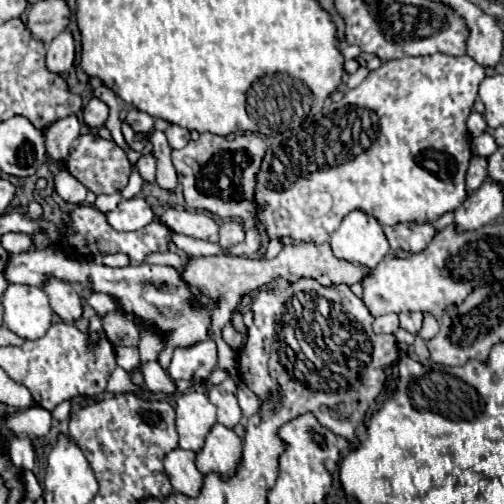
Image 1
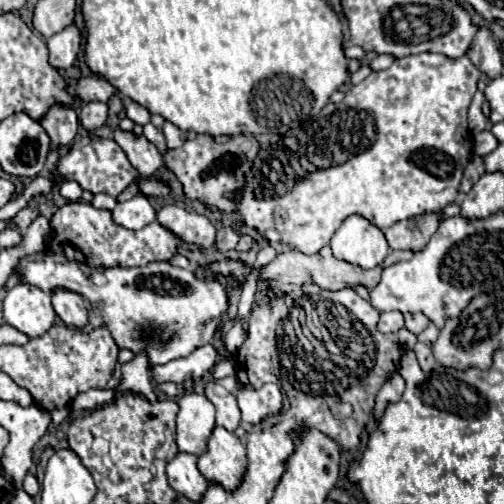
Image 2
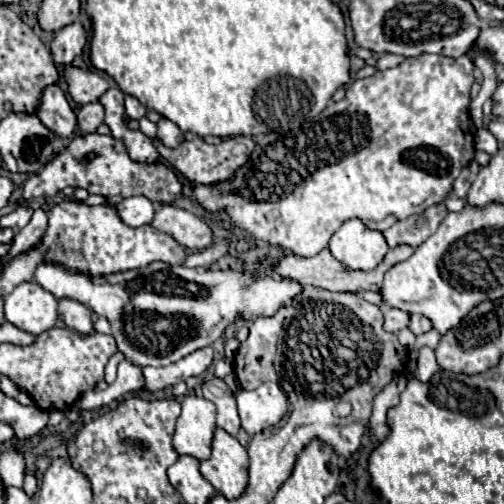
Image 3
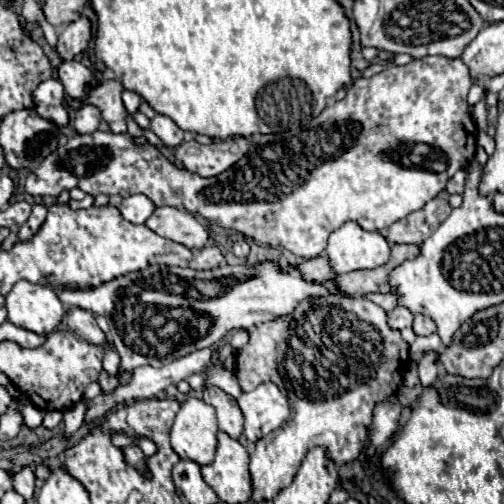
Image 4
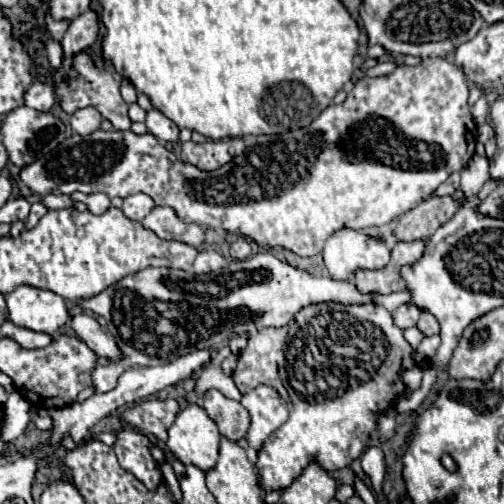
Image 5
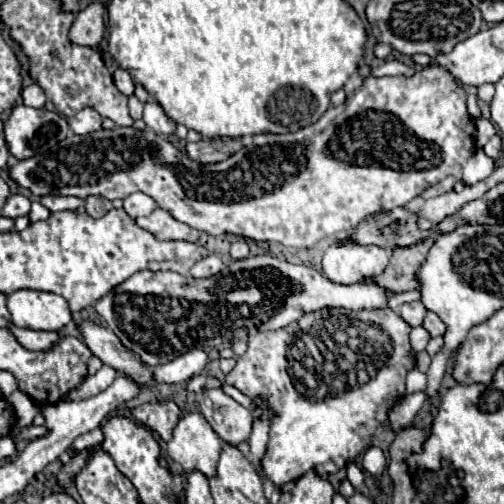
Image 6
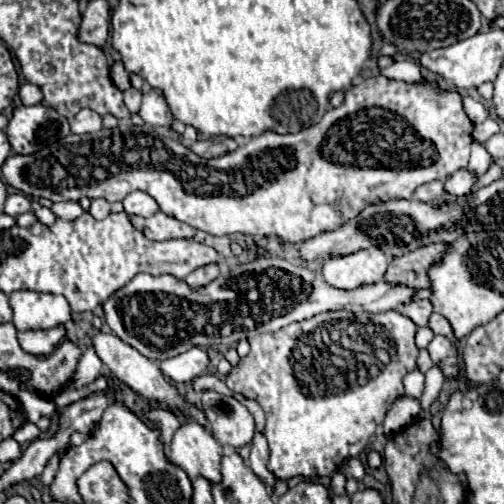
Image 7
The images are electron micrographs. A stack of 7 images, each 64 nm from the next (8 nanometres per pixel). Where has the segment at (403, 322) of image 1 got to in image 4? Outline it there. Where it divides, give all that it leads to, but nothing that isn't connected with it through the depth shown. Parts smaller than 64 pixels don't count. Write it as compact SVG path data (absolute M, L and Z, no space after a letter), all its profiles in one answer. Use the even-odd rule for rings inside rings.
M416 314L412 328L414 328L414 332L416 332L418 336L430 336L430 334L436 332L434 320L432 320L430 316L424 316L424 314Z

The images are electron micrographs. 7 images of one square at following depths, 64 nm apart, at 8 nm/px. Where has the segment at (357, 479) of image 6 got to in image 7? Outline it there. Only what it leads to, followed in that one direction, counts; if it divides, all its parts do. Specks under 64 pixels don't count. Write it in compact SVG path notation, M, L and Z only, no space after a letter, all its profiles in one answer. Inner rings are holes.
M348 458L344 460L344 464L340 466L340 472L346 476L346 478L358 478L362 480L364 474L366 474L366 464L360 460L360 458Z

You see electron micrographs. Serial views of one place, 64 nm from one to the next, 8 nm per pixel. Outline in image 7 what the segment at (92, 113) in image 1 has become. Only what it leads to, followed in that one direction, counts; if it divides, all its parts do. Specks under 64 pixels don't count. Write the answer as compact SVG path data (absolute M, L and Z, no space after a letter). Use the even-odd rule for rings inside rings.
M84 108L80 110L74 120L72 120L72 132L74 134L86 134L86 132L98 132L102 128L102 118L90 110L90 108Z

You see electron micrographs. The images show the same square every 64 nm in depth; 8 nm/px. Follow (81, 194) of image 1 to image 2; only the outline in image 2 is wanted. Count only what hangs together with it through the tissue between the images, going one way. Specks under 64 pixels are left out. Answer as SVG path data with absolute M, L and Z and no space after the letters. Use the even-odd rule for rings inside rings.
M64 182L64 184L60 186L60 194L62 194L66 200L76 202L76 200L80 200L80 196L82 196L82 188L80 188L80 184L76 184L76 182Z

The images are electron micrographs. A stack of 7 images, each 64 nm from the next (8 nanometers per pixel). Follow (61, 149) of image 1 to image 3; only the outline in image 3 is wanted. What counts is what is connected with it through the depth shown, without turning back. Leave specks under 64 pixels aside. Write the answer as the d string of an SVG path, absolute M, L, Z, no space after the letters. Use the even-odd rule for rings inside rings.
M50 84L48 88L44 88L36 114L42 124L58 136L70 136L76 128L76 114L72 112L66 94L58 84Z

